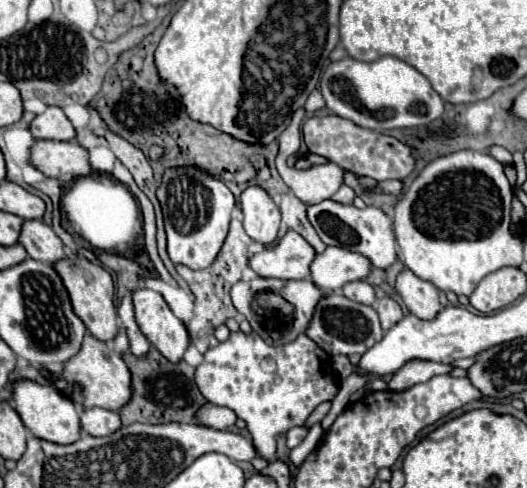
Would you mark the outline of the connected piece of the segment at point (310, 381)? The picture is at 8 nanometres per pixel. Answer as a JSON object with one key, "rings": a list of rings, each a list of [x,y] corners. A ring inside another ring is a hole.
{"rings":[[[233,332],[229,340],[219,342],[215,348],[205,352],[203,362],[197,366],[195,378],[201,394],[205,394],[211,404],[231,408],[241,420],[247,422],[247,430],[259,456],[269,462],[275,460],[275,436],[293,426],[305,424],[309,414],[321,402],[333,400],[339,390],[337,376],[331,368],[331,356],[305,334],[283,346],[267,346],[255,332]],[[265,358],[275,362],[273,372],[263,370]]]}

